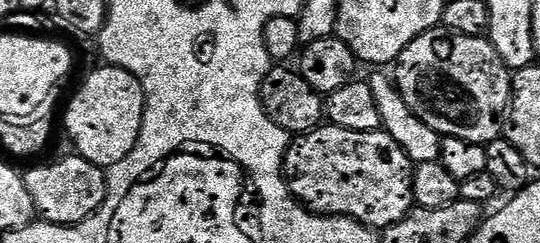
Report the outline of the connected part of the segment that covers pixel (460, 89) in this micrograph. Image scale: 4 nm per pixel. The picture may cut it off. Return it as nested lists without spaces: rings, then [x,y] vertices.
[[[443,26],[419,35],[406,49],[402,49],[399,59],[394,64],[394,82],[400,96],[414,109],[414,113],[430,129],[442,137],[458,137],[462,141],[489,144],[501,138],[508,108],[512,106],[513,72],[498,57],[498,49],[486,37],[466,37],[457,31],[450,31]]]

